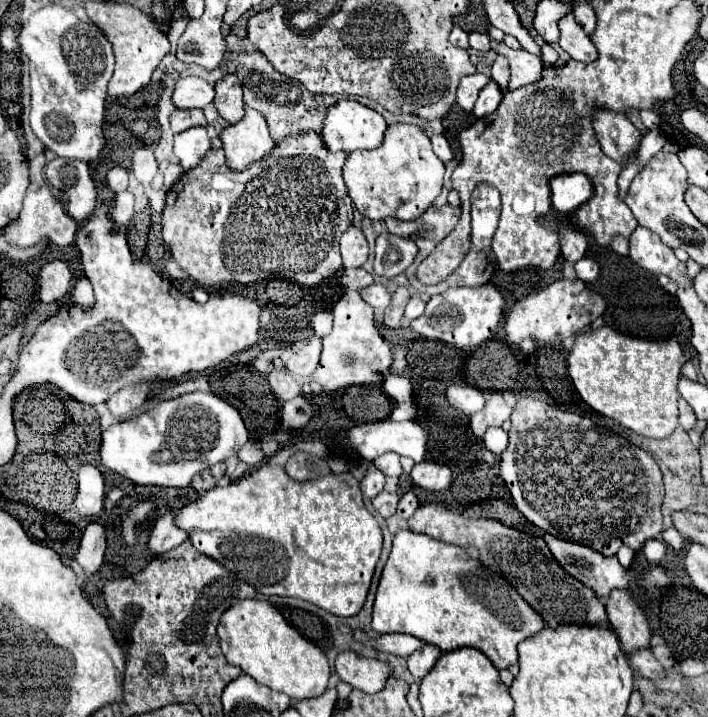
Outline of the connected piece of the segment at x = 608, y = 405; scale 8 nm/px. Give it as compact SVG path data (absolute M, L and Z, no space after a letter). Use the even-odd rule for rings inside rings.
M601 326L597 330L587 330L575 338L573 350L569 352L567 364L569 364L569 376L573 380L575 390L579 392L581 400L589 404L595 412L619 422L621 426L633 430L635 434L647 436L647 438L667 438L675 428L679 420L677 410L677 382L681 374L681 356L683 350L679 342L673 338L665 340L643 340L625 336L611 326Z

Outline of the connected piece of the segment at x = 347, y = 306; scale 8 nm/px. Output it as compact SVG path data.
M345 292L343 298L333 306L333 330L323 338L321 360L313 380L327 390L339 390L353 384L379 384L391 362L391 348L381 338L373 322L373 308L359 296L359 292Z

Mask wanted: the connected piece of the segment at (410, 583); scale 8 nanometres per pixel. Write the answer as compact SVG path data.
M399 530L393 538L393 548L381 574L371 626L379 634L411 634L427 644L439 646L443 652L465 646L477 648L493 662L497 670L501 670L517 664L517 644L543 630L545 620L521 598L521 594L517 594L517 590L513 590L513 586L509 586L499 574L489 572L477 558L471 558L465 548L445 544L441 540L429 538L427 534Z

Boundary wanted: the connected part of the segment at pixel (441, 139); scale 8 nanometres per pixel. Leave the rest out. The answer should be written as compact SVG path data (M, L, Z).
M443 134L435 135L430 140L433 151L438 158L441 158L443 163L447 163L454 158L451 146Z

